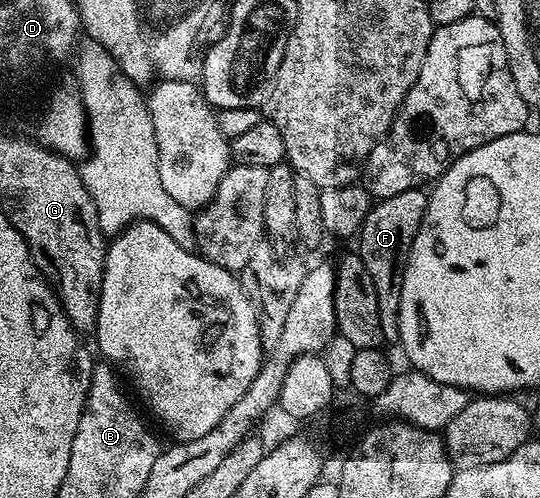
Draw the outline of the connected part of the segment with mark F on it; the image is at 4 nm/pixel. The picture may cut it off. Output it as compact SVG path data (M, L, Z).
M394 196L381 198L366 216L358 235L360 259L362 264L366 264L366 272L370 272L370 280L374 280L374 292L378 292L378 316L385 343L395 343L400 337L400 293L404 263L408 261L412 241L423 219L421 210L394 210Z

